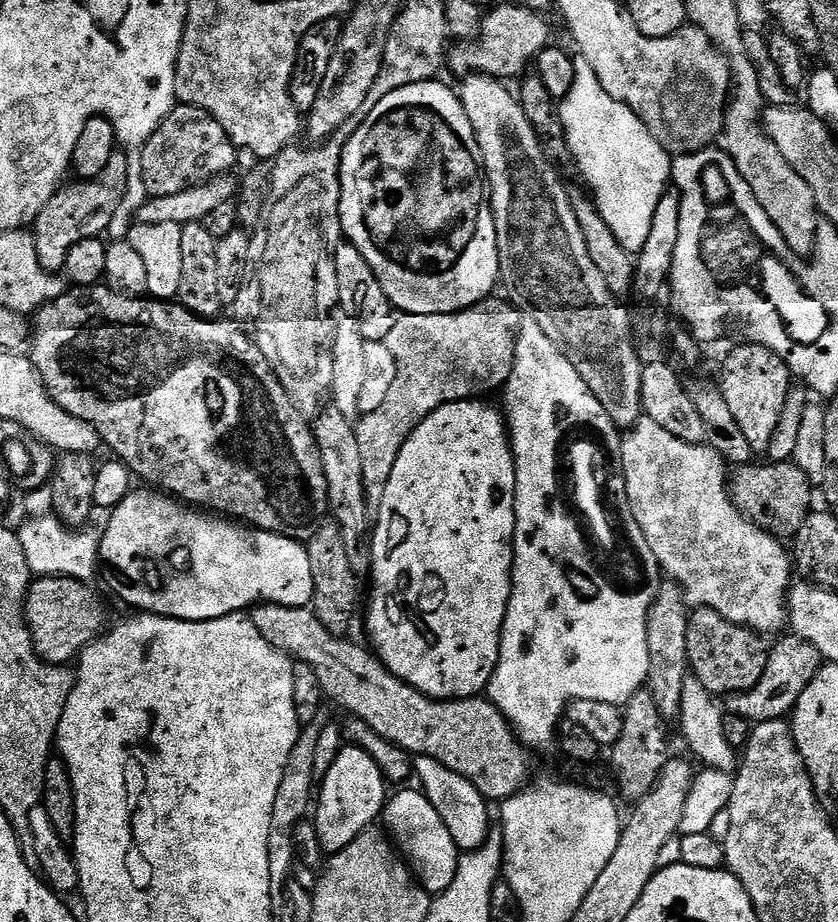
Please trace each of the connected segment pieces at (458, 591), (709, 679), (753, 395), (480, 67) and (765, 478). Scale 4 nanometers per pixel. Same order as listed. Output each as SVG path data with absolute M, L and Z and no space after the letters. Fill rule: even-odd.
M477 398L442 406L425 418L412 431L410 438L406 438L398 454L398 462L394 462L394 470L390 470L384 494L379 497L380 521L375 521L374 535L370 540L373 554L372 574L374 579L376 578L372 602L366 606L368 636L373 644L371 647L388 671L433 700L476 698L487 689L492 675L496 673L496 664L500 661L500 634L504 631L504 619L512 597L512 558L516 538L516 457L512 455L510 429L505 413L501 409L499 412L494 405L487 404L488 402L487 399Z
M696 608L688 617L688 662L691 671L716 698L727 698L734 692L745 692L766 674L769 645L765 637L751 628L730 622L709 608Z
M743 343L725 358L718 386L726 398L726 406L730 406L730 414L734 414L738 426L742 426L742 434L746 434L752 449L764 450L774 438L774 430L778 430L778 418L782 418L784 407L780 405L780 392L793 388L794 377L778 354L763 344Z
M514 2L500 4L492 13L483 17L480 34L475 42L456 42L451 45L446 56L446 64L459 74L479 74L494 76L507 81L507 76L516 76L528 63L530 65L544 48L553 43L552 28L547 15L531 12L529 8Z
M753 462L741 464L731 473L730 491L743 516L777 538L795 538L806 518L814 511L812 481L794 462Z

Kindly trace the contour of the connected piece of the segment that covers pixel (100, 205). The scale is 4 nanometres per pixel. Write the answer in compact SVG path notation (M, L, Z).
M123 151L113 152L110 162L90 180L77 179L76 184L65 183L56 189L55 194L42 206L36 215L34 235L38 262L47 272L59 273L66 262L66 254L79 240L97 238L112 224L124 195L128 192L128 160Z

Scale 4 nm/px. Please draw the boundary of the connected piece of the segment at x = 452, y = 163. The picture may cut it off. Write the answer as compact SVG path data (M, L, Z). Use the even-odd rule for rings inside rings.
M425 82L423 84L407 84L382 98L374 110L370 110L355 125L352 137L344 148L344 153L338 156L338 191L340 194L340 222L344 228L347 243L353 244L370 262L374 274L380 279L382 290L387 294L393 309L401 313L410 314L450 314L460 312L464 308L475 308L477 304L489 299L492 292L497 291L500 279L500 259L496 245L496 231L494 230L494 214L486 191L484 169L478 163L478 156L471 147L464 145L464 140L475 141L476 131L470 126L470 118L466 118L466 110L462 106L459 95L452 92L441 82Z

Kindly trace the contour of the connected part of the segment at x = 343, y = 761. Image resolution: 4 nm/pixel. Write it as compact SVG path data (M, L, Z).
M345 746L318 788L318 803L314 808L316 833L325 853L341 852L358 834L369 831L375 820L381 819L390 796L390 788L382 770L361 748Z

